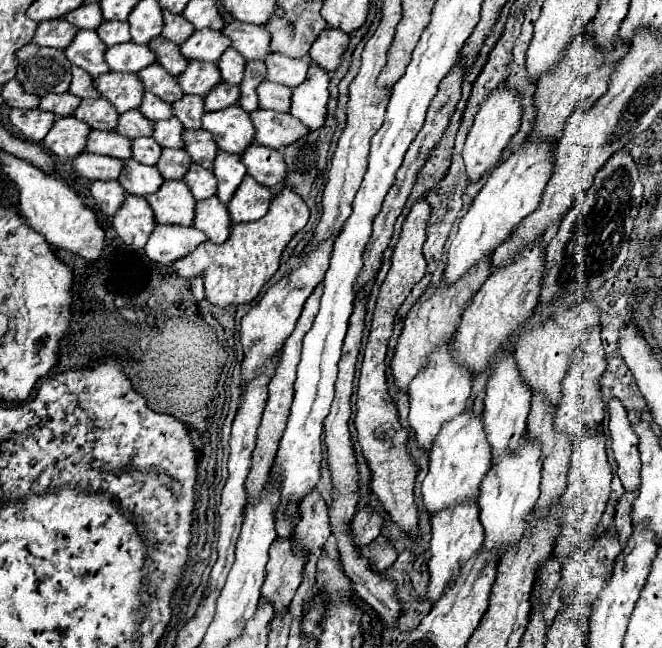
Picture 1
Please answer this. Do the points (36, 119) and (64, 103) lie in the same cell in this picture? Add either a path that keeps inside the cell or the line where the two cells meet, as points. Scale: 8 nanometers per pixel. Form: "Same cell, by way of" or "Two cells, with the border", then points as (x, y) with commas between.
Two cells, with the border (38, 107), (40, 110), (52, 112), (52, 114), (54, 114), (54, 116), (56, 116), (57, 119)

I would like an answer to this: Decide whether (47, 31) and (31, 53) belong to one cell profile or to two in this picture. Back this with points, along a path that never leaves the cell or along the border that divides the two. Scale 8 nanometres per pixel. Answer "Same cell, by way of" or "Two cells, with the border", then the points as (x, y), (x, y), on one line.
Two cells, with the border (31, 43), (39, 44), (40, 46), (45, 47), (61, 48), (64, 51)

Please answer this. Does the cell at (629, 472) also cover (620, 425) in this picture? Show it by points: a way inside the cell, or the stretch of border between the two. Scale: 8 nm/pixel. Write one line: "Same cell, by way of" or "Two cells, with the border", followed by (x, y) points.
Same cell, by way of (626, 464)

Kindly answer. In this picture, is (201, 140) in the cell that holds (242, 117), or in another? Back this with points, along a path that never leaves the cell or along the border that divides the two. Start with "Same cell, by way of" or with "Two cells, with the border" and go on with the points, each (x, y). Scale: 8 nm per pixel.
Two cells, with the border (201, 129), (207, 130), (208, 132), (210, 132), (210, 134), (212, 134), (213, 139), (215, 140), (215, 143), (217, 144), (219, 150)

